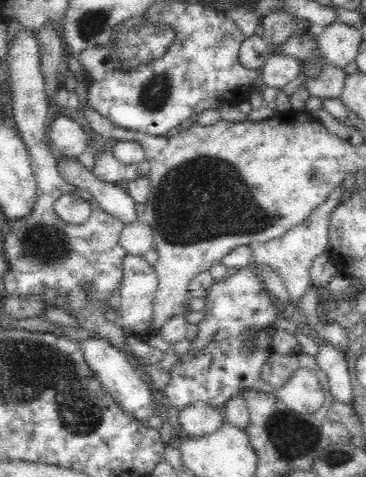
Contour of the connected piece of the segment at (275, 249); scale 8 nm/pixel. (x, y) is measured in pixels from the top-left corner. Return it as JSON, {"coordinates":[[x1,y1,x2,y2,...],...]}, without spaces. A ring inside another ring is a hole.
{"coordinates":[[341,182,339,186,335,187,335,190,329,193,329,198,321,203,321,206,315,208,315,210,307,216,307,220,301,222,299,226,293,226,293,228,291,228,287,234,283,234,281,238,275,238,275,240,261,244,253,244,251,246,253,261,259,264,269,265,275,270,285,283,286,290,290,296,290,302,292,302,295,307,299,306,301,296,303,296,310,286,309,268,311,268,315,257,327,251,330,217,333,210,340,203,340,199,343,198,343,191,343,183]]}

